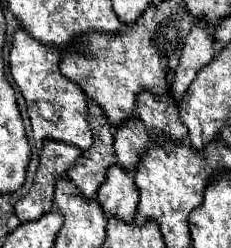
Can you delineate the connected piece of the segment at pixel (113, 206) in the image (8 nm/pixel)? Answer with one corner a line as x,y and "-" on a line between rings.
113,165
107,171
105,183
97,191
97,201
107,217
133,223
139,193
131,175
127,175
127,171
123,171
119,165

